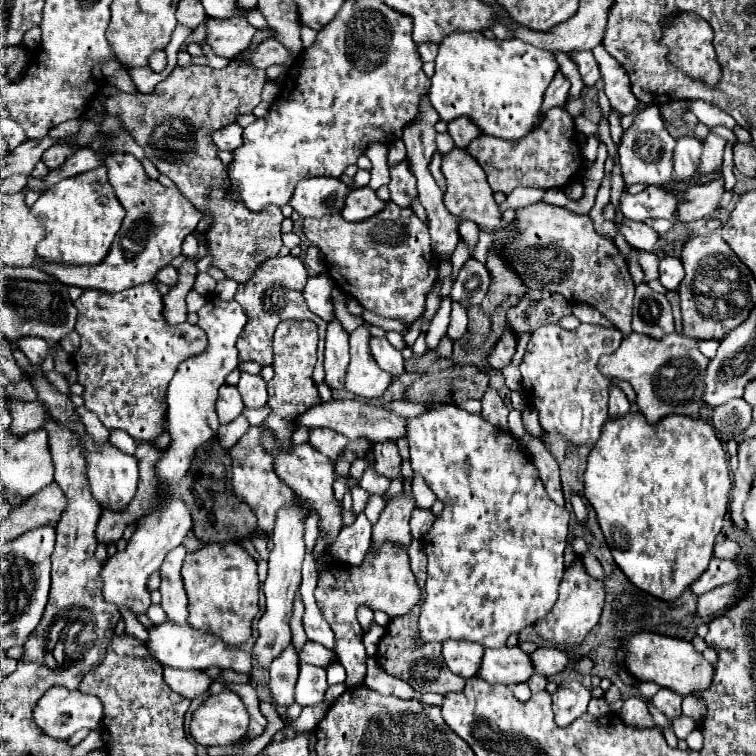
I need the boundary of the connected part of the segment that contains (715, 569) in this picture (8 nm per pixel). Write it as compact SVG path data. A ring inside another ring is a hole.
M712 558L710 560L710 566L708 570L690 586L690 590L700 596L704 592L710 592L712 588L716 586L722 586L722 584L728 584L728 582L734 582L738 578L738 564L734 560L720 560L720 558Z

